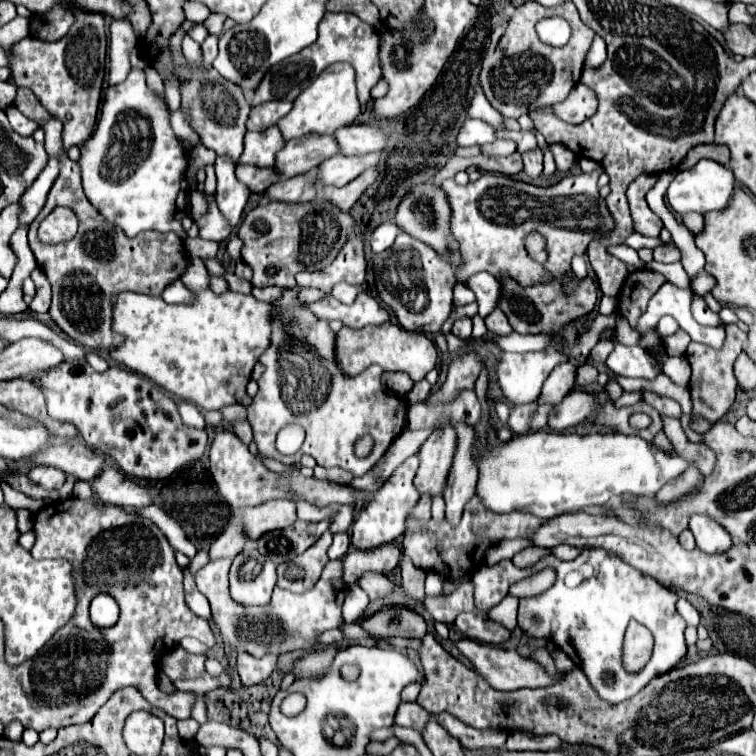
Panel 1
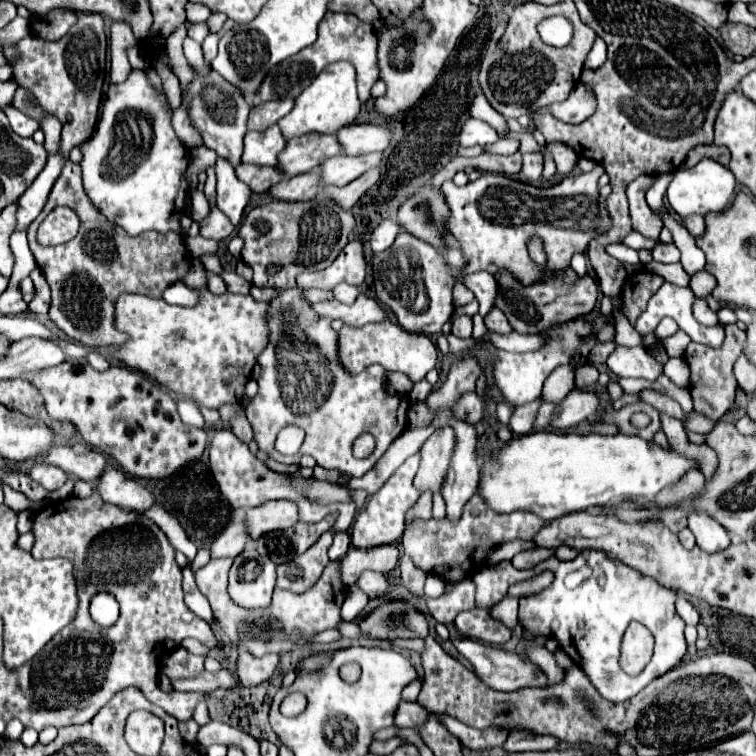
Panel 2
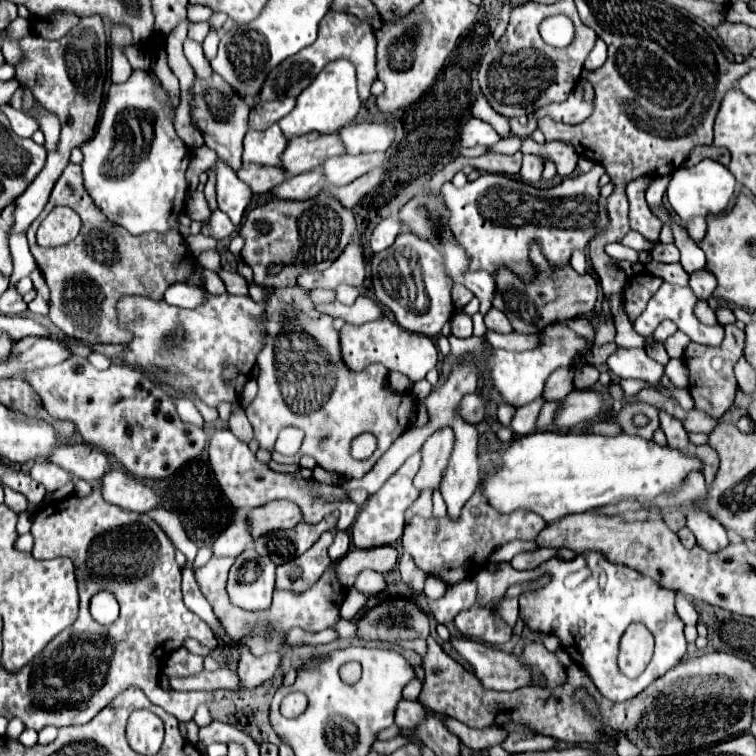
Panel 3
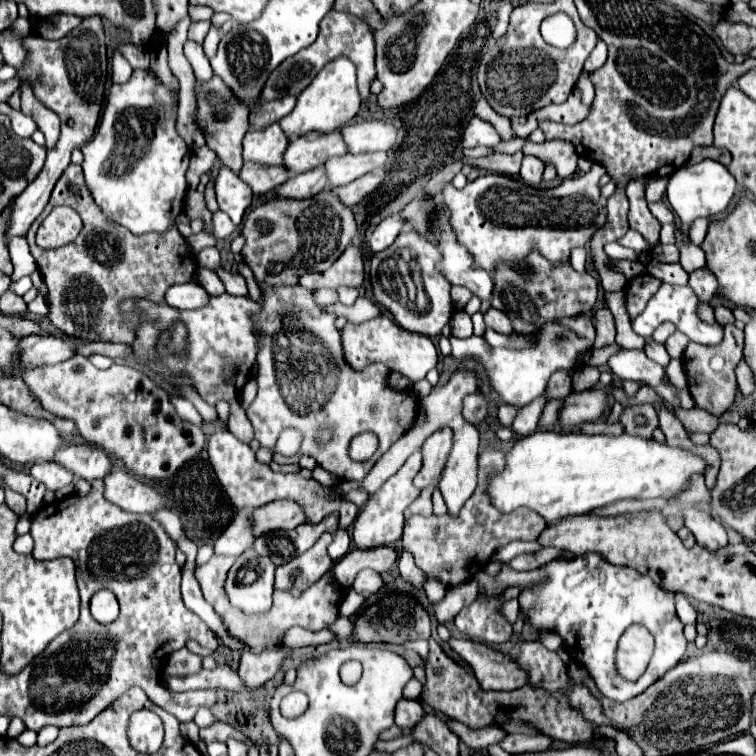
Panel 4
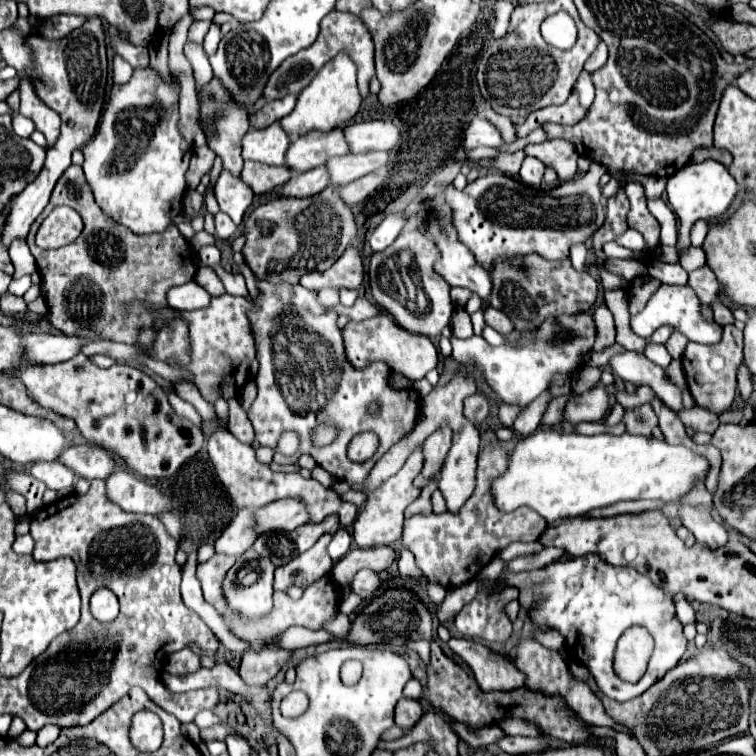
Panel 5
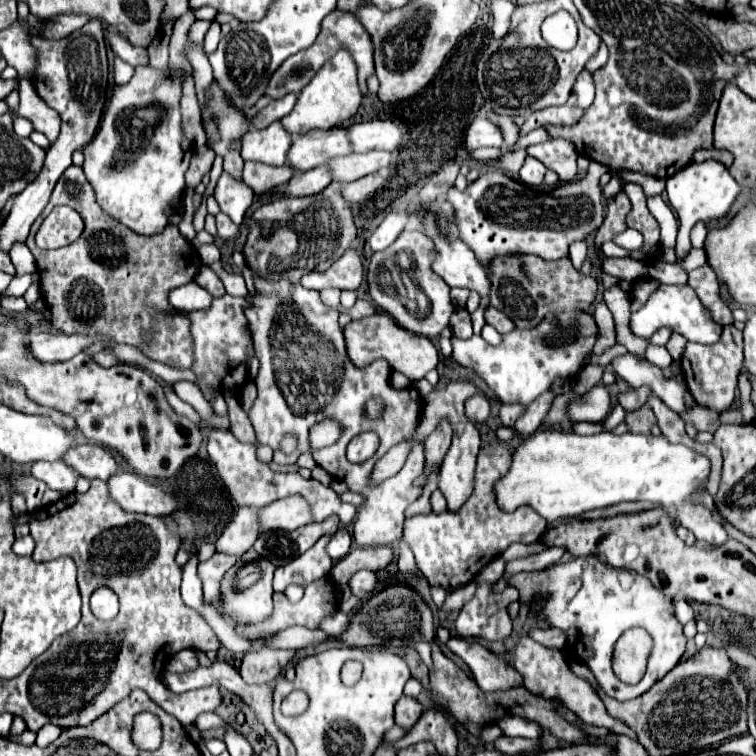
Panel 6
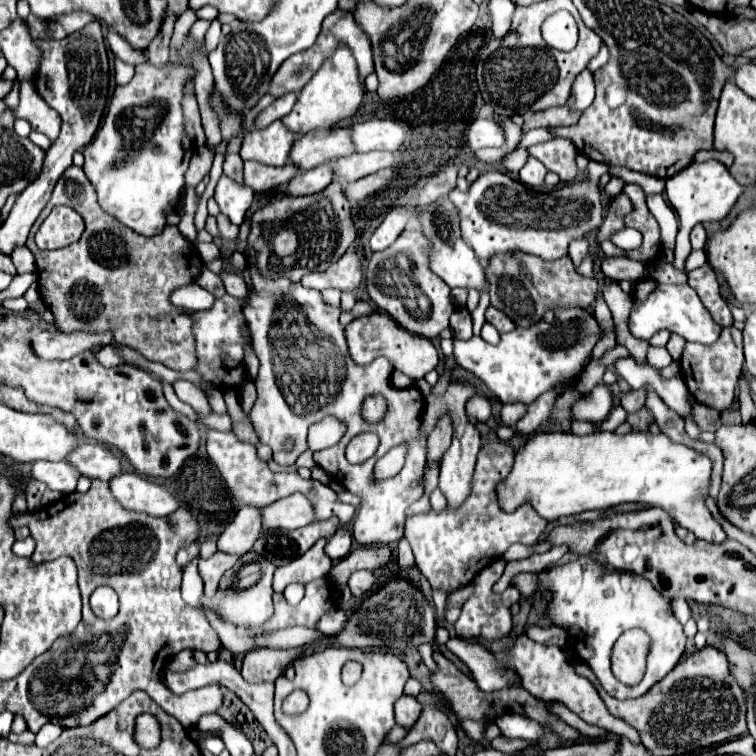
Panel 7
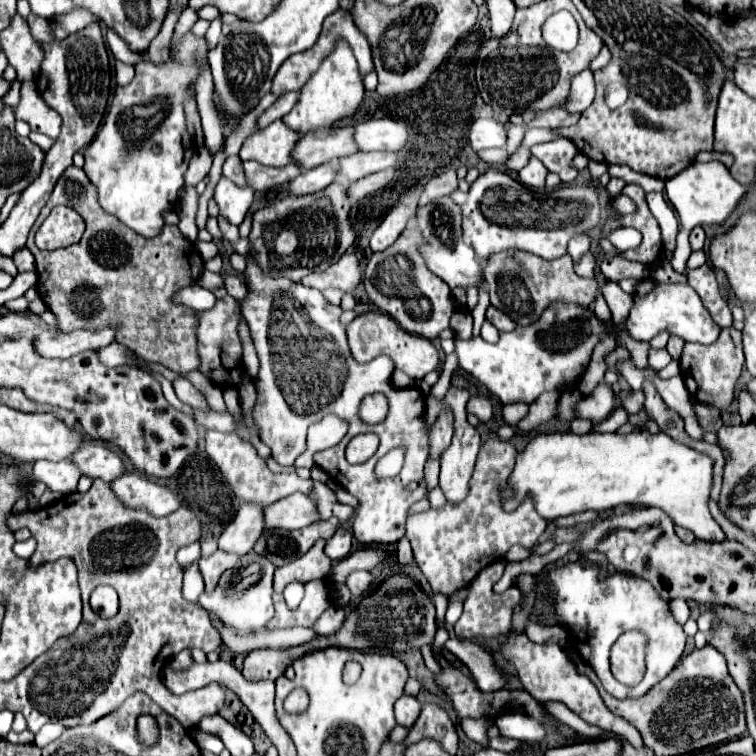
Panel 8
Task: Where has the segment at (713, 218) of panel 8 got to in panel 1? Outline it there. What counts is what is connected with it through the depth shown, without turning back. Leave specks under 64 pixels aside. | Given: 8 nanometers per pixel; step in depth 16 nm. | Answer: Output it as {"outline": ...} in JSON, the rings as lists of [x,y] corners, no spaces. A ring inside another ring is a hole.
{"outline":[[[700,160],[694,168],[680,170],[676,174],[666,196],[668,196],[672,210],[678,214],[686,214],[686,212],[706,214],[710,210],[722,210],[730,200],[732,190],[734,190],[734,176],[726,166],[722,166],[714,160]]]}

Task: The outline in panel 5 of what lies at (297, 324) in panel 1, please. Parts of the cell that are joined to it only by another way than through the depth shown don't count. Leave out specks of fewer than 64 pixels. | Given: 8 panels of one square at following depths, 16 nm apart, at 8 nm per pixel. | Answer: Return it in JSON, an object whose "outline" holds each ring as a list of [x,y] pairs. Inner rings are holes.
{"outline":[[[258,280],[256,284],[260,288],[260,298],[254,300],[258,310],[252,312],[250,320],[256,334],[256,358],[260,368],[256,374],[258,396],[248,408],[256,440],[260,446],[274,450],[284,430],[296,430],[302,434],[300,450],[294,456],[274,452],[274,462],[296,464],[302,454],[310,454],[326,472],[362,490],[362,482],[376,460],[414,430],[420,408],[418,394],[414,390],[394,390],[388,382],[390,368],[384,362],[374,362],[362,370],[352,368],[344,354],[342,330],[336,326],[338,316],[316,300],[314,290],[284,282],[270,284]],[[370,404],[378,404],[374,414],[370,412]],[[322,424],[332,424],[336,428],[336,438],[332,444],[318,448],[312,442],[312,434]],[[368,430],[380,438],[380,446],[370,460],[352,462],[346,454],[348,444],[356,434]]]}

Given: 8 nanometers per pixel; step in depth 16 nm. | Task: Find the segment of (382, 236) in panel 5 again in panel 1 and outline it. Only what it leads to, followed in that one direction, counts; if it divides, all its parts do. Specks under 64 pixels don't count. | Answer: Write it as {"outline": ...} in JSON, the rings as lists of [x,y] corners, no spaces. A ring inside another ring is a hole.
{"outline":[[[384,222],[384,224],[380,224],[380,226],[372,232],[372,240],[370,240],[372,252],[374,252],[374,254],[380,254],[380,252],[388,250],[388,248],[394,244],[396,234],[398,234],[398,228],[396,228],[394,222]]]}

